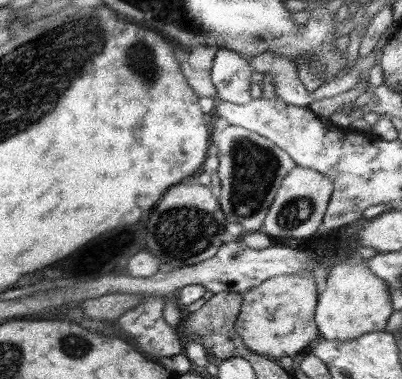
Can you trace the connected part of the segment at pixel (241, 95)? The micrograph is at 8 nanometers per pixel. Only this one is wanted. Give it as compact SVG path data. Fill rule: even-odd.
M225 47L216 49L210 77L218 92L217 100L247 104L252 99L249 93L251 74L249 60L243 55Z

